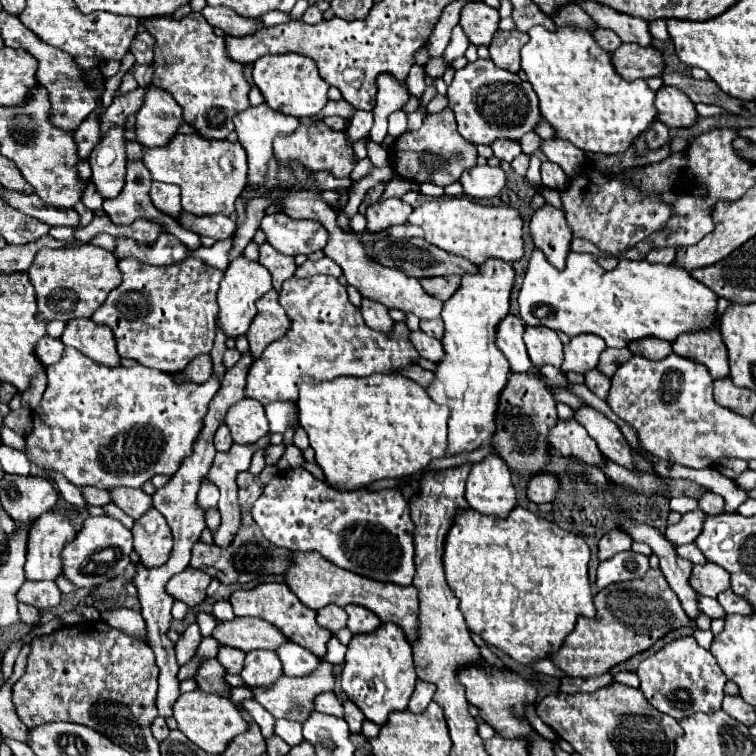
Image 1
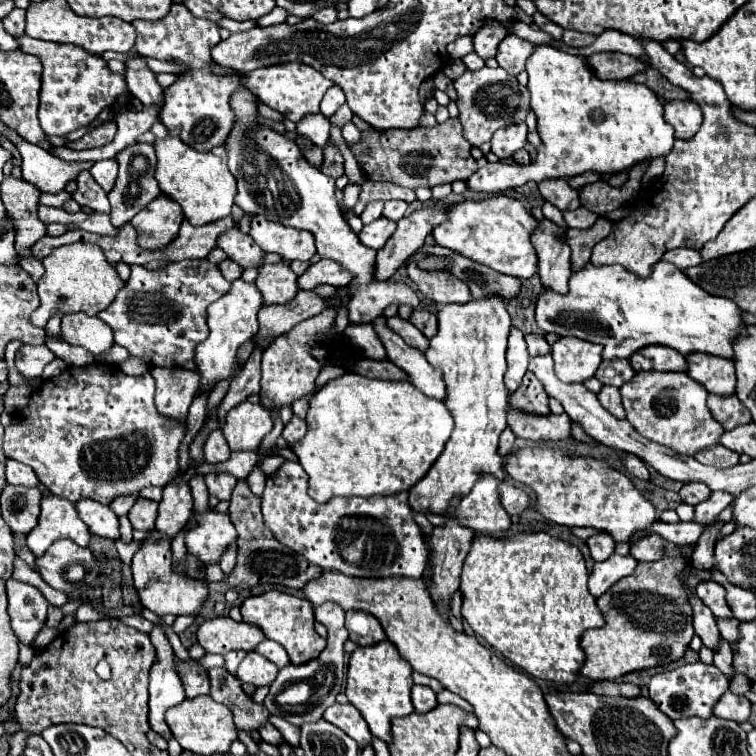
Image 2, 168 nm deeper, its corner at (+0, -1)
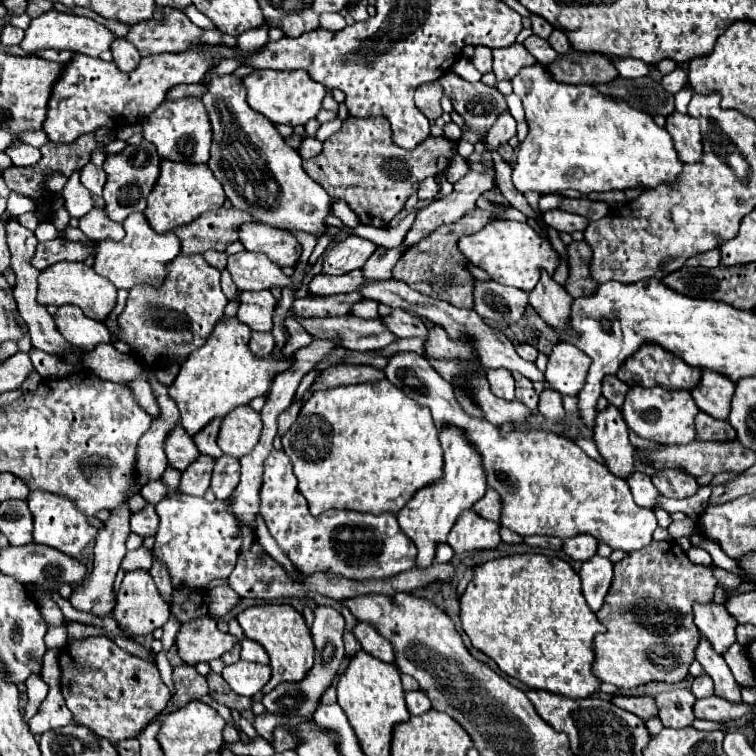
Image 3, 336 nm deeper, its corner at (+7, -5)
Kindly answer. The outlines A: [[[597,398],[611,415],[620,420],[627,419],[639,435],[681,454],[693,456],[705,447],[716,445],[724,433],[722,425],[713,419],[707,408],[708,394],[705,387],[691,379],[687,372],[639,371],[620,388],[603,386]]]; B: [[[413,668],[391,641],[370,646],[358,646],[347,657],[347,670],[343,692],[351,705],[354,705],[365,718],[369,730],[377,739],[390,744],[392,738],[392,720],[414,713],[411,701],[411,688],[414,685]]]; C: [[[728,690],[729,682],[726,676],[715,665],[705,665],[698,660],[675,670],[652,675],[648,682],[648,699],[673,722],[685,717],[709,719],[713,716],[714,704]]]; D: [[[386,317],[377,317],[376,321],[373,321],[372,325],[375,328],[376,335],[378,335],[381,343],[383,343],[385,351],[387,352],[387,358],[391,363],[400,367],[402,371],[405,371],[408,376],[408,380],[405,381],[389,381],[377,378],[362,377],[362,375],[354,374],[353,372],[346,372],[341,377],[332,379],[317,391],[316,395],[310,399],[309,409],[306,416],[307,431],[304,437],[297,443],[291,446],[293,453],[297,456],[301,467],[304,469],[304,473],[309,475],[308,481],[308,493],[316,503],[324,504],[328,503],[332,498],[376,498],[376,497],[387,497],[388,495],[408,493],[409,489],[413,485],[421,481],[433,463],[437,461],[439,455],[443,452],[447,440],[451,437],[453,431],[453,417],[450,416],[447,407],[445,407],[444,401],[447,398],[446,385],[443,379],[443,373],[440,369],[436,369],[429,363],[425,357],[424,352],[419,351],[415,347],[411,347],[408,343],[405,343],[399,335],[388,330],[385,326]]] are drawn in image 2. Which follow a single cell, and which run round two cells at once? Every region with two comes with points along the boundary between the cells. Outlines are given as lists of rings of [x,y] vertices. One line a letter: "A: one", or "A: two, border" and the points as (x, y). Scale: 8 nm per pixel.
A: two, border (620, 388), (621, 403), (626, 418)
B: one
C: one
D: two, border (407, 380), (421, 393), (443, 402)

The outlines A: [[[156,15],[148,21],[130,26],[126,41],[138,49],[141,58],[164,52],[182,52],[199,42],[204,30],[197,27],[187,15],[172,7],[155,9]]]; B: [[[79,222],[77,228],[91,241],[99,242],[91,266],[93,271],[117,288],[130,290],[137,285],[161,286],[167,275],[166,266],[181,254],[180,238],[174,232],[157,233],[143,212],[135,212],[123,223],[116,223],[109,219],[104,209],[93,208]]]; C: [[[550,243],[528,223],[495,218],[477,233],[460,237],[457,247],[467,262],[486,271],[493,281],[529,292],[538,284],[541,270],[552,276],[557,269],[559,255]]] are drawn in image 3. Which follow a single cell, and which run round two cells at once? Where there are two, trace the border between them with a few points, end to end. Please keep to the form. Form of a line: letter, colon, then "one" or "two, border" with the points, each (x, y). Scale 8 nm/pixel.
A: one
B: two, border (122, 223), (123, 237), (118, 240), (107, 238), (99, 242)
C: one

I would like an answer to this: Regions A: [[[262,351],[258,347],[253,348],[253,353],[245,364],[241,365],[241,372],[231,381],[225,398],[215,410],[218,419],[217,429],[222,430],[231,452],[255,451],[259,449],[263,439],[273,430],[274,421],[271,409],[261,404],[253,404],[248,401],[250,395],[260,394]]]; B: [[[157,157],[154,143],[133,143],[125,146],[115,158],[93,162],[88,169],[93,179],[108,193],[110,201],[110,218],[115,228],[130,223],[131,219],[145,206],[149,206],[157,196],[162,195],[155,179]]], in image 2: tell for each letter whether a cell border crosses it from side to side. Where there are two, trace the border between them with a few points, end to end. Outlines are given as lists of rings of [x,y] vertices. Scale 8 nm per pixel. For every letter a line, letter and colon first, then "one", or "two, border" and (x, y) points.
A: two, border (247, 400), (237, 404), (226, 415), (222, 429)
B: two, border (114, 158), (117, 164), (117, 174), (108, 194)

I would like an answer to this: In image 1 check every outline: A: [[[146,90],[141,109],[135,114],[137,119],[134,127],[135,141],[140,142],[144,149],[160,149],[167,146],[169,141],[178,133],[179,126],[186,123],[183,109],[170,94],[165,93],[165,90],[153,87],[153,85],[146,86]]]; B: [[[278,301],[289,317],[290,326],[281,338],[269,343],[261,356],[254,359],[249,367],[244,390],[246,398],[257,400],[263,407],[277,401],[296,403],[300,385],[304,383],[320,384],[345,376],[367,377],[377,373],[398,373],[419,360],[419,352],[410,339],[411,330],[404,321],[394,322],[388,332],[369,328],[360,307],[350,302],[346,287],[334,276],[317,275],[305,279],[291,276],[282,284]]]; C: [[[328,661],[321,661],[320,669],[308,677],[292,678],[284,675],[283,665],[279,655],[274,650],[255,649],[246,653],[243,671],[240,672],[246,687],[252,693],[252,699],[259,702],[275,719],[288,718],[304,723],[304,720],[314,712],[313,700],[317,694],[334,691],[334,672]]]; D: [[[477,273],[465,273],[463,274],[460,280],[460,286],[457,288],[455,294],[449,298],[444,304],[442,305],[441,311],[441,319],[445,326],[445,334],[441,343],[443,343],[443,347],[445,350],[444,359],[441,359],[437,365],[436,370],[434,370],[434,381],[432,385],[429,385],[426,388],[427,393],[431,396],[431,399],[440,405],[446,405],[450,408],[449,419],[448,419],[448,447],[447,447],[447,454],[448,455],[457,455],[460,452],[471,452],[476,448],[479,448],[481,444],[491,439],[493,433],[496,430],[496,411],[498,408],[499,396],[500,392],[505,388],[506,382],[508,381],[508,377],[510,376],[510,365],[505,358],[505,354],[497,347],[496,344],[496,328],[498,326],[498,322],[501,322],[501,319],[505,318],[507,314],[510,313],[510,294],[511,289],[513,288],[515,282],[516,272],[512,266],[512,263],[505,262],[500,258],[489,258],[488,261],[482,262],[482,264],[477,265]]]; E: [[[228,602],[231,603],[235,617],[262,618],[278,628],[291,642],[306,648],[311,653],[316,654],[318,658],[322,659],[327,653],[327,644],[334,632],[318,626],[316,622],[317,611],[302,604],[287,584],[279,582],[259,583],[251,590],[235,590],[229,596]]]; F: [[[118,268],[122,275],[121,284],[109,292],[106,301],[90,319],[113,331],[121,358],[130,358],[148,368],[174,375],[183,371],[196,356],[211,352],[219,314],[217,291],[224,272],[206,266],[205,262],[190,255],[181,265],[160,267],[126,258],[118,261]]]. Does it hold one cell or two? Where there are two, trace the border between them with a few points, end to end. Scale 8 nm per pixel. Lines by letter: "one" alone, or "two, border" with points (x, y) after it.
A: one
B: one
C: two, border (284, 675), (281, 675), (270, 685), (247, 686)
D: one
E: one
F: one

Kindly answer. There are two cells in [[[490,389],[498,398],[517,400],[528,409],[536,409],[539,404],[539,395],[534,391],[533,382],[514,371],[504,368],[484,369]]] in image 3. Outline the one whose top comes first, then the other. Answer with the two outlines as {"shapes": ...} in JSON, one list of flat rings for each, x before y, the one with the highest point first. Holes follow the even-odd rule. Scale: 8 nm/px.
{"shapes":[[[504,368,484,369,490,389,498,398,515,400,515,380,511,371]],[[512,372,515,380,515,400,520,401,528,407,528,409,536,409,539,404,539,395,534,391,533,382,518,372]]]}

